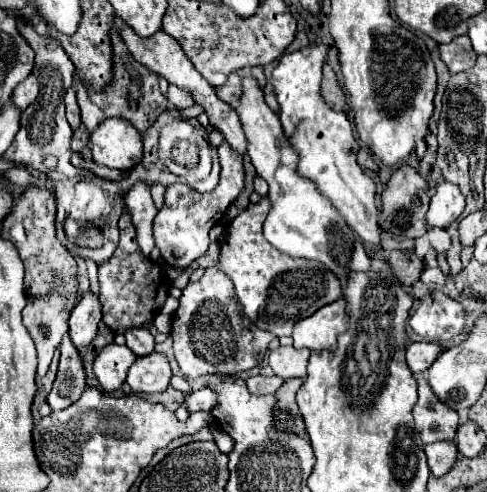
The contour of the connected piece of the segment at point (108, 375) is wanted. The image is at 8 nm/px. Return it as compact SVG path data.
M110 343L106 345L94 361L94 375L106 393L114 393L122 387L128 367L134 363L136 355L128 351L126 345Z

